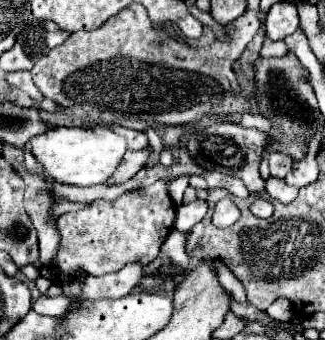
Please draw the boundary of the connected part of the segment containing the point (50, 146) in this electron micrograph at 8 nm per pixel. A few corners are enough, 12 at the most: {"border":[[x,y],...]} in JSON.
{"border":[[55,127],[29,141],[59,183],[111,179],[127,153],[107,127]]}

